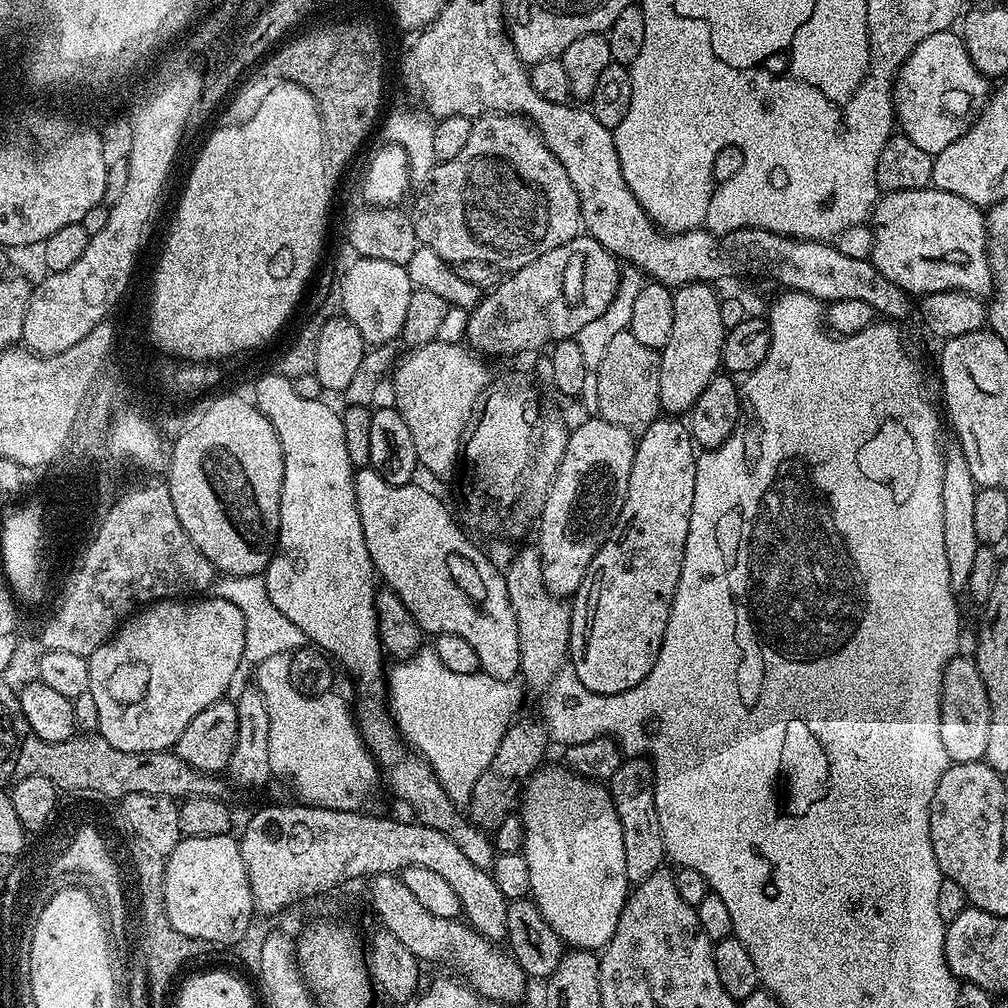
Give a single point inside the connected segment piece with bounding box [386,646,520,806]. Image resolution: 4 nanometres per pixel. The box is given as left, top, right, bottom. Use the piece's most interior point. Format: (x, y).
(455, 722)

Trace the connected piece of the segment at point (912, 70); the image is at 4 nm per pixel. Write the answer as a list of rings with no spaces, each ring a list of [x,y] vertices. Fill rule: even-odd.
[[[952,30],[935,32],[930,34],[930,38],[918,42],[918,46],[904,59],[895,80],[892,81],[892,107],[899,127],[900,124],[904,127],[901,128],[903,135],[908,136],[914,146],[933,154],[946,150],[950,142],[966,134],[966,130],[988,103],[990,95],[989,77],[981,74],[978,66],[974,66],[974,62],[970,60],[970,54],[966,54],[963,35],[956,33],[955,36],[954,33]]]

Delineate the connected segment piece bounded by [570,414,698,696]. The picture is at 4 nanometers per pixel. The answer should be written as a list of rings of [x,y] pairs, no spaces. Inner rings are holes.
[[[659,415],[654,422],[650,422],[650,426],[645,432],[639,433],[636,441],[636,453],[634,454],[634,466],[630,470],[629,488],[626,490],[625,502],[621,506],[621,512],[617,515],[616,524],[610,529],[604,544],[598,550],[593,561],[590,562],[589,569],[586,570],[584,576],[584,581],[580,584],[580,589],[578,589],[570,604],[572,610],[570,668],[571,671],[575,672],[578,682],[582,682],[582,686],[586,686],[586,690],[590,690],[594,694],[598,694],[599,696],[613,696],[614,694],[622,694],[634,686],[638,686],[638,682],[642,682],[642,678],[646,678],[646,674],[650,674],[650,670],[658,658],[660,647],[662,646],[662,638],[666,634],[666,626],[670,618],[672,603],[678,590],[682,566],[684,565],[686,534],[690,530],[690,510],[694,506],[694,478],[696,477],[697,455],[698,449],[692,443],[692,434],[688,430],[687,423],[675,415]]]

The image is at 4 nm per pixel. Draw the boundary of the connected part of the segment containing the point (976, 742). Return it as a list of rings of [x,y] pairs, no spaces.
[[[975,659],[953,660],[944,667],[944,681],[940,691],[940,721],[942,742],[953,764],[981,762],[986,754],[986,741],[990,739],[990,702],[986,686],[976,671]]]

